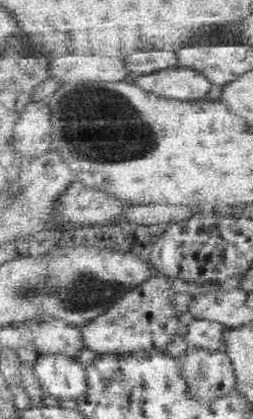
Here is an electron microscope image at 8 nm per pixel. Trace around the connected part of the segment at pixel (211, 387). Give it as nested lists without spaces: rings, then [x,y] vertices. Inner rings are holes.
[[[190,347],[180,358],[190,392],[201,401],[216,400],[236,390],[236,371],[223,350]]]

